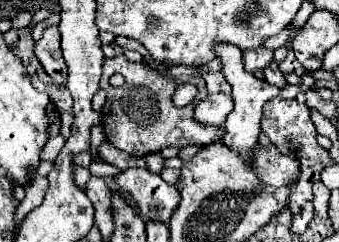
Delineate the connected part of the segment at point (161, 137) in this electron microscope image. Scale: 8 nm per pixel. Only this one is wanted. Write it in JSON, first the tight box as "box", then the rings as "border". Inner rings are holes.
{"box":[100,55,226,157],"border":[[[118,55],[112,59],[106,57],[104,67],[102,67],[102,79],[100,79],[100,89],[106,91],[106,105],[102,107],[102,127],[106,133],[106,139],[116,149],[126,151],[132,157],[144,157],[148,153],[158,153],[164,147],[176,147],[176,149],[182,149],[186,145],[202,147],[202,145],[210,145],[210,143],[216,143],[218,139],[222,139],[226,129],[208,127],[208,125],[202,125],[194,119],[196,103],[208,95],[204,79],[190,77],[184,81],[150,71],[144,61],[132,63],[124,55]],[[114,73],[124,75],[126,83],[122,87],[112,87],[108,83],[110,75],[114,75]],[[184,81],[194,83],[198,87],[198,95],[194,97],[194,101],[190,105],[178,109],[170,97],[172,97],[174,89]]]}

